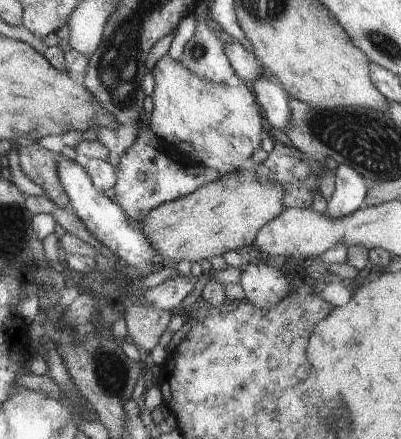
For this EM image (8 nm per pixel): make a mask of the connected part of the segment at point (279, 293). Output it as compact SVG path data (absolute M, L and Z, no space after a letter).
M264 259L251 262L244 267L239 283L245 291L245 301L260 309L268 309L286 297L291 289L284 274L265 264Z

